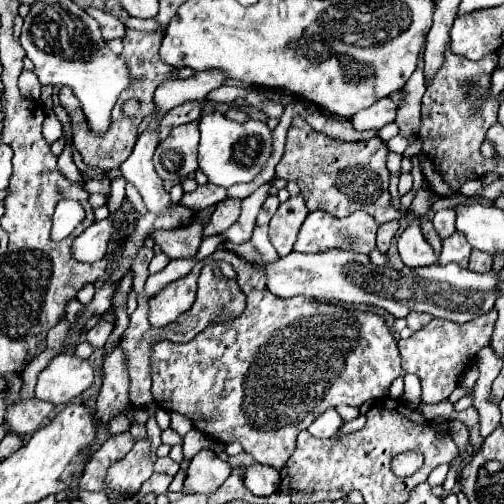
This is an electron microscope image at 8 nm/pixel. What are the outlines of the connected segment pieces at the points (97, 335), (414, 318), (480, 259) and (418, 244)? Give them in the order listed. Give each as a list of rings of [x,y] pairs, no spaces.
[[[101,320],[97,326],[93,326],[93,328],[85,334],[85,340],[93,346],[93,350],[103,348],[103,346],[105,346],[105,342],[107,342],[107,336],[111,334],[111,330],[113,330],[113,328],[115,328],[115,326],[113,326],[111,322]]]
[[[409,314],[407,316],[407,326],[413,330],[413,332],[417,332],[417,330],[421,330],[425,324],[429,324],[431,322],[431,314]]]
[[[473,249],[469,259],[469,270],[473,272],[489,272],[493,266],[493,256],[487,252]]]
[[[419,218],[413,220],[411,226],[405,228],[405,232],[399,238],[399,256],[405,266],[417,268],[417,266],[431,266],[437,264],[437,256],[431,248],[431,244],[421,234]]]

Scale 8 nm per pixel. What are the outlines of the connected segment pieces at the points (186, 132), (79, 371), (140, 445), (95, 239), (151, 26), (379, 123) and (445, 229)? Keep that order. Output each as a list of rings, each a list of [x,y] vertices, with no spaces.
[[[199,120],[177,126],[171,130],[165,142],[155,150],[153,164],[155,172],[163,180],[183,182],[189,178],[197,166],[197,146],[199,146]]]
[[[73,354],[55,356],[39,374],[35,398],[51,404],[67,404],[81,396],[93,382],[93,366]]]
[[[149,440],[135,442],[133,450],[121,458],[117,464],[109,466],[107,486],[115,492],[133,492],[137,494],[145,480],[153,474],[153,464],[149,460]]]
[[[101,220],[91,224],[81,236],[73,242],[73,256],[79,262],[95,262],[107,254],[109,242],[115,240],[119,226],[113,220]]]
[[[129,18],[125,22],[127,28],[137,28],[137,30],[159,30],[159,24],[155,20],[139,20],[139,18]]]
[[[383,98],[383,100],[377,100],[371,108],[365,108],[361,112],[357,112],[351,118],[351,124],[359,132],[379,130],[385,124],[391,124],[395,120],[395,112],[397,112],[397,106],[389,98]]]
[[[441,210],[433,218],[435,230],[441,238],[447,238],[451,232],[455,232],[455,210]]]

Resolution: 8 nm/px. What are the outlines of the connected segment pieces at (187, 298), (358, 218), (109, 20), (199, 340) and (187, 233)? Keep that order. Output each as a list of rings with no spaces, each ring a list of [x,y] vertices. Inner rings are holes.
[[[205,260],[197,262],[195,268],[187,276],[167,284],[161,292],[157,292],[155,296],[149,298],[151,326],[163,328],[193,306],[195,294],[197,294],[197,278],[199,278],[203,264],[205,264]]]
[[[315,210],[303,222],[299,240],[295,242],[293,250],[307,254],[307,252],[325,252],[331,248],[339,248],[339,250],[353,250],[369,256],[375,250],[375,234],[377,234],[377,222],[367,212],[353,212],[345,218],[335,218],[329,212]]]
[[[87,8],[87,14],[93,16],[99,26],[101,26],[101,34],[105,40],[111,40],[111,38],[121,38],[123,32],[125,32],[125,26],[119,18],[103,12],[103,10],[95,10],[95,8]]]
[[[215,250],[209,258],[225,260],[235,268],[237,284],[247,296],[247,308],[239,318],[215,324],[187,344],[173,344],[169,340],[153,344],[151,394],[157,406],[187,416],[195,428],[221,444],[239,442],[259,464],[281,470],[295,450],[297,434],[309,428],[319,414],[339,404],[361,406],[367,400],[375,402],[385,398],[387,388],[399,376],[399,350],[381,316],[319,304],[303,296],[289,300],[277,298],[265,286],[263,272],[251,268],[251,264],[239,260],[233,252]]]
[[[209,206],[189,226],[181,226],[175,230],[159,230],[159,232],[153,232],[151,238],[161,246],[161,250],[169,258],[193,258],[201,246],[203,228],[207,224],[207,218],[213,212],[215,212],[215,206]]]

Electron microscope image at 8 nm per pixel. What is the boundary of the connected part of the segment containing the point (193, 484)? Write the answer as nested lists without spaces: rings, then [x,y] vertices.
[[[201,450],[187,468],[183,494],[213,494],[231,474],[229,462],[221,462],[213,450]]]

